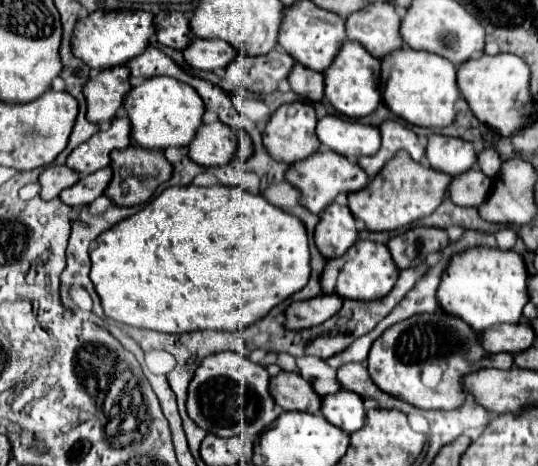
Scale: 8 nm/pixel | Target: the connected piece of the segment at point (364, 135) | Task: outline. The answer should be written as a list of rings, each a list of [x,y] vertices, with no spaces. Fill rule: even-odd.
[[[324,115],[318,121],[316,135],[326,149],[340,153],[348,159],[358,159],[362,155],[376,155],[382,145],[378,127],[344,121],[334,115]]]

